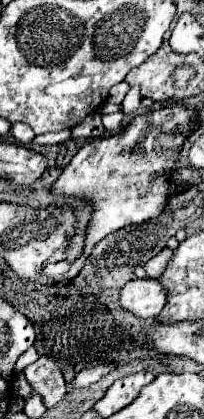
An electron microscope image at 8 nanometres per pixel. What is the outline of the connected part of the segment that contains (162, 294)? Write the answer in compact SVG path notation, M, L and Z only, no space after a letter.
M131 280L121 288L121 306L135 316L155 318L167 302L167 288L159 280Z

